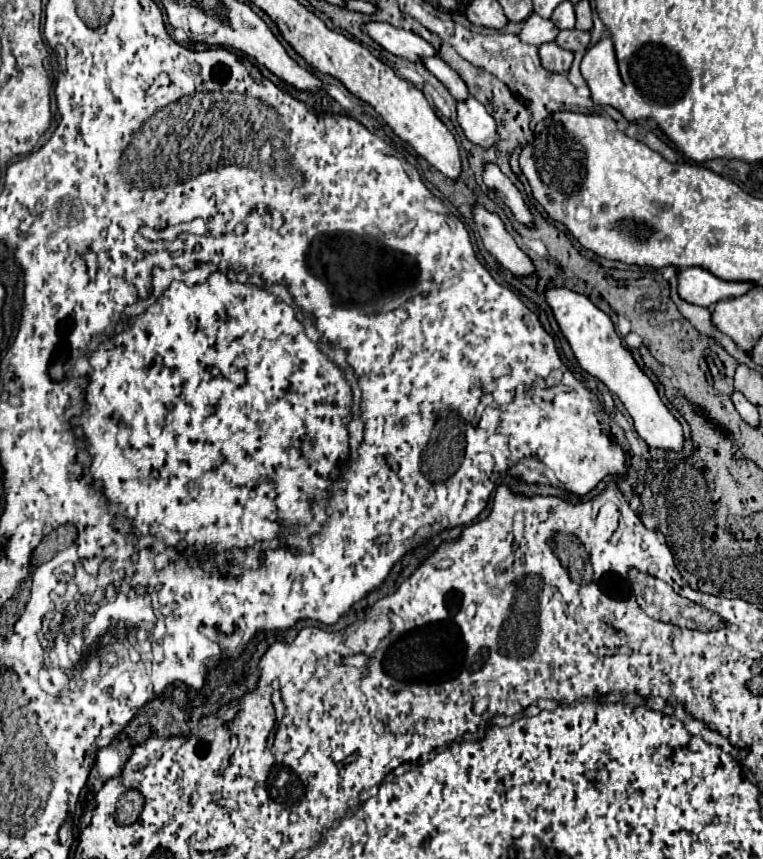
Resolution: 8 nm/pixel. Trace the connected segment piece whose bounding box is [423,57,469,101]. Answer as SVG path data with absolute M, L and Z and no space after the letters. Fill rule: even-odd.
M429 57L429 59L423 59L423 65L449 89L449 93L461 101L461 99L469 99L469 91L467 91L467 85L465 81L441 59L441 57Z

